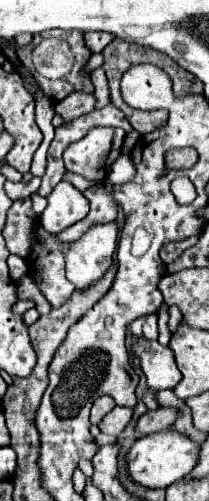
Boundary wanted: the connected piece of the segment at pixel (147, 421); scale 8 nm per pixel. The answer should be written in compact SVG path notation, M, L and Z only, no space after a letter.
M157 408L157 410L151 410L151 412L145 412L135 428L139 430L139 436L147 436L147 434L153 434L153 432L163 432L165 428L173 426L173 420L177 418L177 412L171 410L171 408Z

